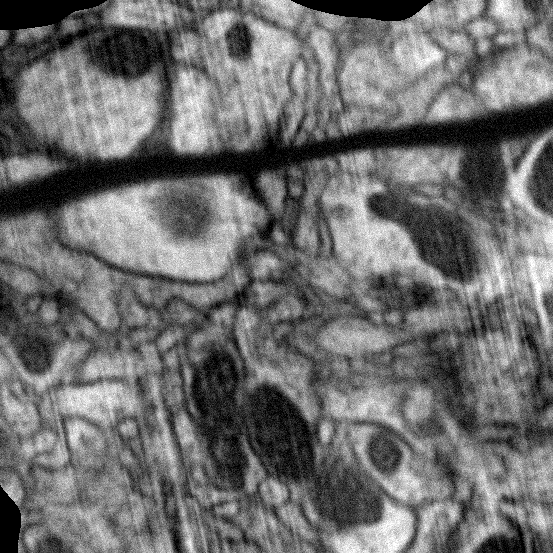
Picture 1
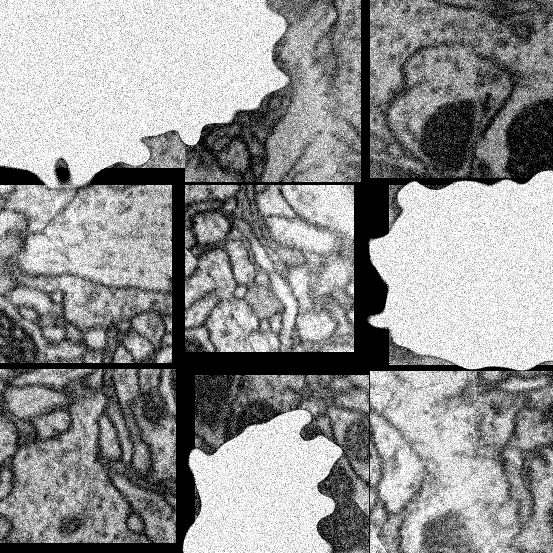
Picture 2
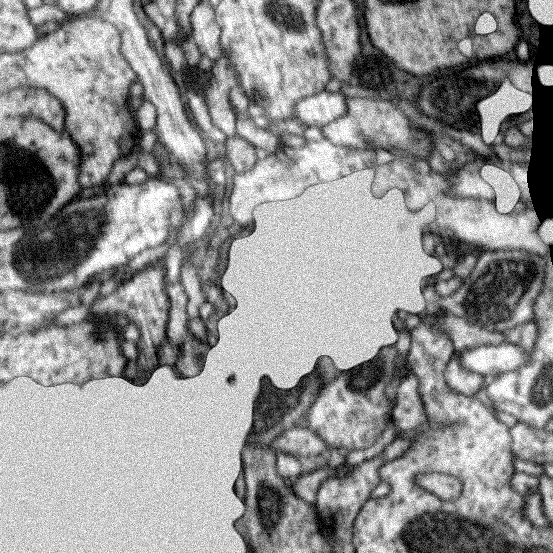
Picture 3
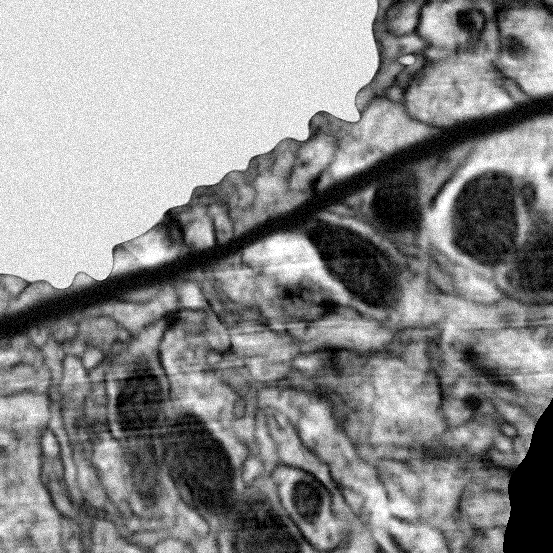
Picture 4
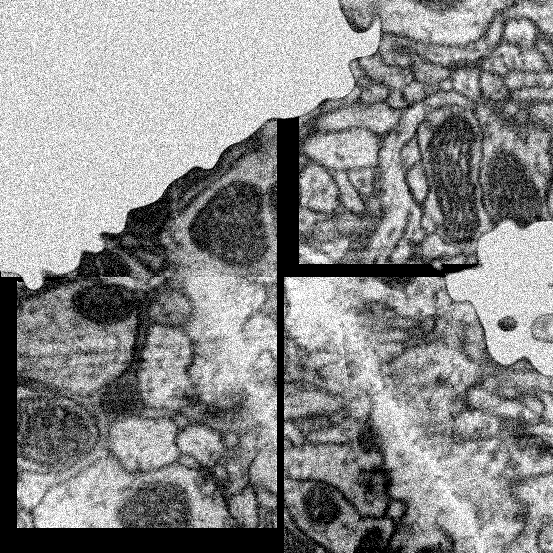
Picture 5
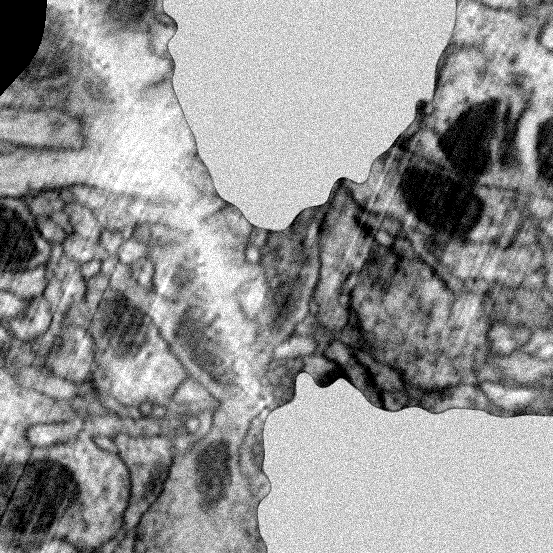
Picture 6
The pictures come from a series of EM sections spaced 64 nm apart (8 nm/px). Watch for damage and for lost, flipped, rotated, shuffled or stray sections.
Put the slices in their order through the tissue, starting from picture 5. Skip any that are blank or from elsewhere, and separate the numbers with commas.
5, 1, 4, 2, 3, 6

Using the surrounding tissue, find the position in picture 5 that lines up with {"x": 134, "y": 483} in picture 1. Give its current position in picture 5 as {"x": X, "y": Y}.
{"x": 362, "y": 229}

